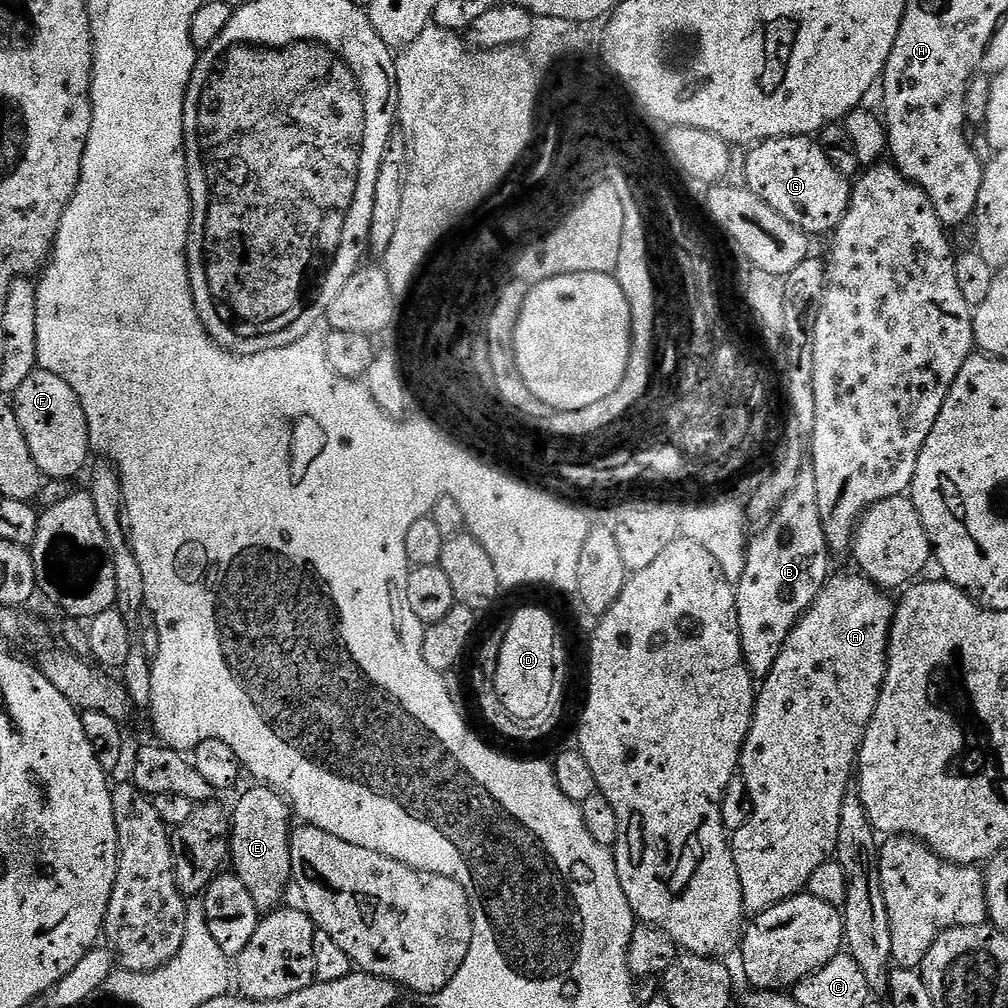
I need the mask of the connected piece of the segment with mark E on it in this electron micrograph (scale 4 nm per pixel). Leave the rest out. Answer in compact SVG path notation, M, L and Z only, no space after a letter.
M252 786L236 800L236 809L230 812L230 868L250 890L254 906L267 914L281 907L284 891L290 888L292 863L290 862L290 829L294 813L289 801L274 788Z

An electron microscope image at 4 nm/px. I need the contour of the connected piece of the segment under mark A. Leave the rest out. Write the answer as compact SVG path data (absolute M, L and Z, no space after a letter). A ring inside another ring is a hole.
M855 574L856 576L836 576L833 575L829 579L828 583L824 585L824 589L818 594L818 598L815 602L808 607L807 610L800 615L800 621L798 621L791 632L789 632L787 638L784 640L784 644L780 647L780 653L778 658L774 662L774 666L769 670L767 676L763 677L762 683L764 685L759 685L757 694L756 694L756 708L752 711L752 725L748 731L748 737L744 742L744 749L740 755L740 767L738 769L739 775L743 777L745 782L745 790L748 792L748 797L751 800L751 812L749 814L749 820L741 826L740 829L734 832L734 835L730 840L730 851L732 857L734 858L734 866L738 868L738 882L742 886L742 898L744 899L744 910L748 914L759 914L765 912L767 908L772 908L778 902L783 900L788 900L791 896L801 895L807 889L808 879L810 874L814 874L814 870L818 870L818 866L822 866L822 862L826 862L836 851L836 843L838 842L838 818L842 812L842 798L848 787L850 787L850 780L848 778L853 777L854 769L858 764L858 753L860 750L860 744L864 741L864 732L868 729L868 723L870 718L874 714L876 709L876 702L880 697L880 687L884 683L884 670L887 664L887 653L888 653L888 627L891 624L892 613L894 611L894 600L891 600L889 593L887 591L881 590L868 579L867 576L863 574Z

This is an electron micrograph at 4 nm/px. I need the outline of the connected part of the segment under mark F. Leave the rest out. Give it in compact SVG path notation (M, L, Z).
M37 370L14 393L14 407L18 426L22 426L22 434L26 434L26 446L30 446L41 477L69 481L75 478L90 455L88 423L78 394L74 394L58 374Z

